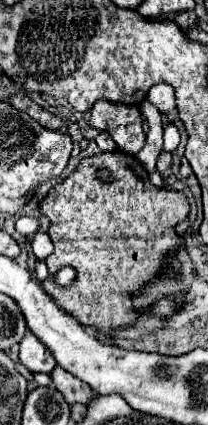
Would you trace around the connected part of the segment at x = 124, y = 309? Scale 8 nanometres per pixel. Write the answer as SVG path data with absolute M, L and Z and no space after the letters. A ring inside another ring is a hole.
M102 152L84 158L66 180L46 194L38 210L50 220L48 232L54 244L54 252L44 260L50 272L42 282L44 290L84 326L110 338L112 332L126 330L140 318L132 298L144 286L158 280L166 258L182 248L182 238L174 228L186 220L190 206L184 192L152 186L148 172L136 156ZM98 168L110 170L114 180L102 184L96 178ZM62 266L76 270L76 278L68 288L60 288L54 282L54 274Z

